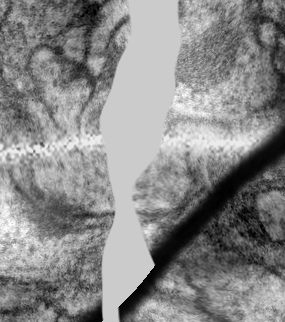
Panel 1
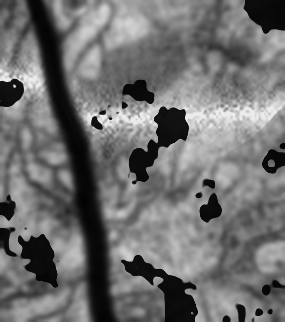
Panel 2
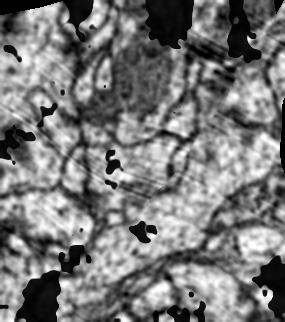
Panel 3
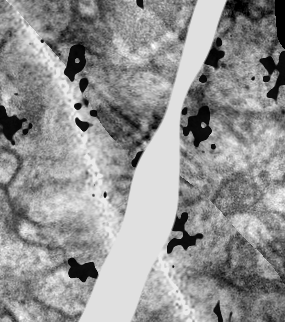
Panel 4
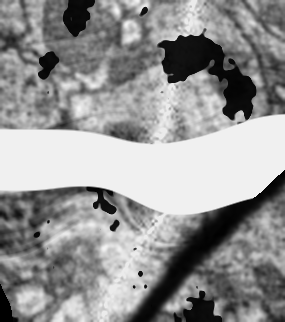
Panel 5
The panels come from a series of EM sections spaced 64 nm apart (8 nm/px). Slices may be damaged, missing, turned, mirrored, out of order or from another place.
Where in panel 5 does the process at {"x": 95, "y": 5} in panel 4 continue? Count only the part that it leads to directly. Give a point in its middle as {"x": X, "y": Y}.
{"x": 130, "y": 36}

